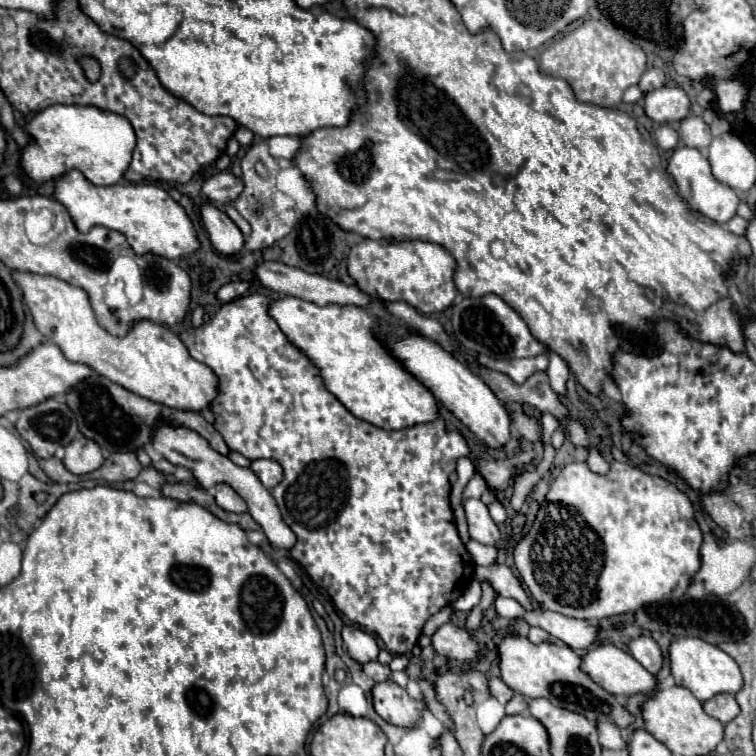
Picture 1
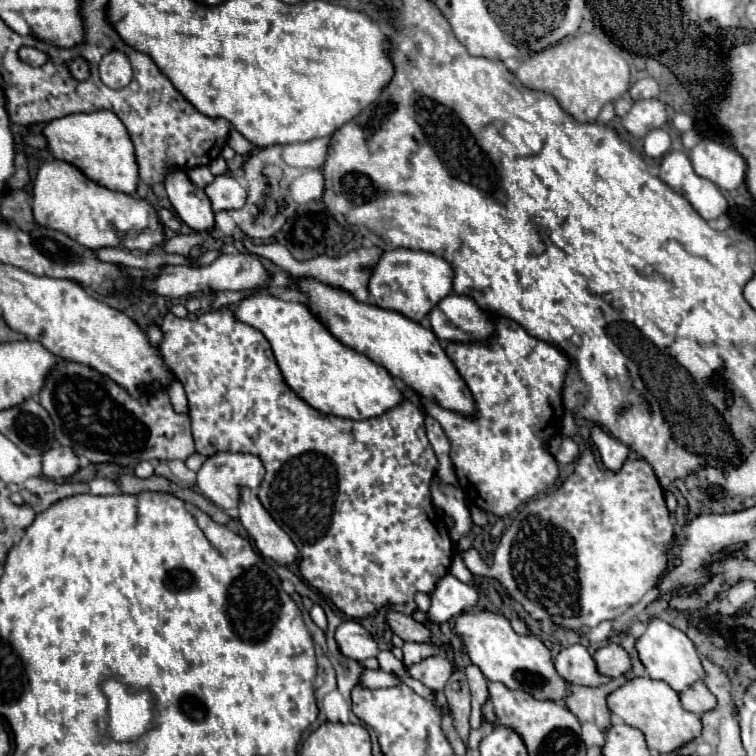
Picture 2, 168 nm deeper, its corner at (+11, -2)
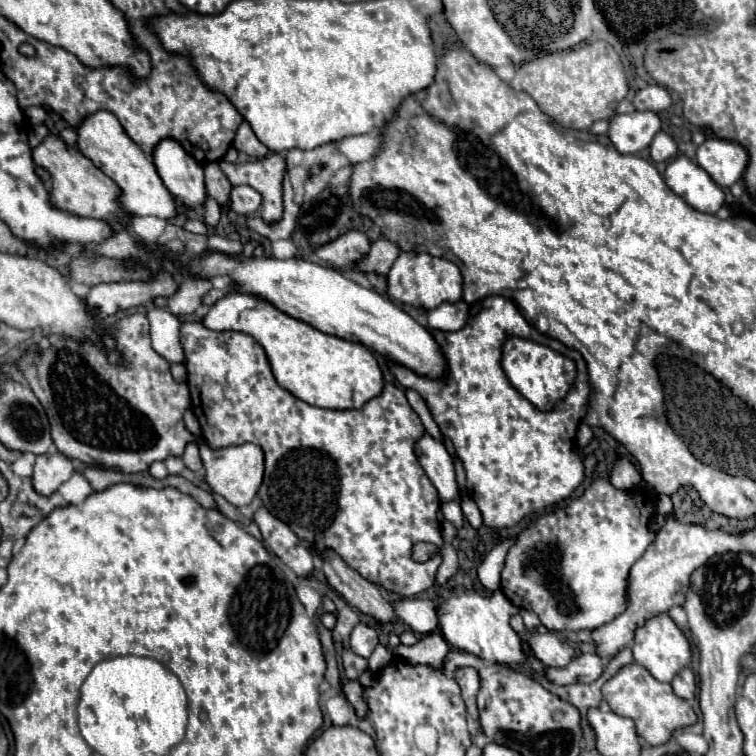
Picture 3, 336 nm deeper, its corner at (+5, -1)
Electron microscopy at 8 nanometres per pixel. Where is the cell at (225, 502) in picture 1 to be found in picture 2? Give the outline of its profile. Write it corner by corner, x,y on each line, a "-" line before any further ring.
221,452
221,454
209,456
209,460
201,466
201,470
197,472
197,486
201,488
203,496
209,498
215,506
227,512
235,512
239,502
239,488
249,486
251,490
255,490
263,482
263,476
265,476
265,466
257,456

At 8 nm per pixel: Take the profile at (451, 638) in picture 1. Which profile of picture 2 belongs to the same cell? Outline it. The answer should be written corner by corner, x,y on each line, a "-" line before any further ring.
389,612
387,624
405,642
417,642
417,644
431,642
431,630
411,616
405,616
405,614
399,614
399,612

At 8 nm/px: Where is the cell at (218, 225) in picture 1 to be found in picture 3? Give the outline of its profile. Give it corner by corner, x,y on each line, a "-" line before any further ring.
161,139
153,149
153,163
165,187
187,207
203,205
205,181
203,167
183,151
175,139

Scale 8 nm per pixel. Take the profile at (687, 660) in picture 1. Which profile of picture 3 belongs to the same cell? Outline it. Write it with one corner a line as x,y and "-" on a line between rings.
667,613
649,617
645,621
645,625
637,627
631,651
639,665
643,665
657,681
667,681
667,683
675,677
675,673
679,673
691,661
689,641
685,639
685,635
679,631
679,627
673,623
673,619

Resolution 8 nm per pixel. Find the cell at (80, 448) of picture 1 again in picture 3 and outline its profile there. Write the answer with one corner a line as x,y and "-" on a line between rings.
45,453
35,457
33,467
33,489
39,495
53,495
73,475
71,461
61,453

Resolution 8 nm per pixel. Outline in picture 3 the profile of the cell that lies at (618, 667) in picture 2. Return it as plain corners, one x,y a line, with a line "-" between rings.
581,653
565,667
545,667
543,675
555,685
593,683
603,673
603,667
603,659
599,659
595,653

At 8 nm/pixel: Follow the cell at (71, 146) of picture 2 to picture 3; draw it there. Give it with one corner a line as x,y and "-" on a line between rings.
97,111
81,123
77,133
79,151
87,155
95,163
95,167
99,167
107,177
111,177
117,183
121,191
121,205
127,213
137,217
155,215
159,219
173,219
177,215
175,197
165,189
155,165
137,147
137,143
127,137
115,115
111,115
109,111

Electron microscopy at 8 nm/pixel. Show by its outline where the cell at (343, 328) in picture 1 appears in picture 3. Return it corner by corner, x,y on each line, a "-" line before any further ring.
229,293
209,307
201,323
211,331
241,331
251,335
265,349
277,383
309,405
323,409
357,409
383,389
381,369
367,347
325,335
315,327
281,313
259,297

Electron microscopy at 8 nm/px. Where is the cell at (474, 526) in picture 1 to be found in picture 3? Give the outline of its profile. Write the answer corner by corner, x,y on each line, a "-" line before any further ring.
423,433
419,437
419,441
415,443
415,453
417,453
419,463
425,469
427,477
437,487
441,501
447,501
447,499
459,501
459,489
455,483
453,459
447,453
445,445
441,441
433,439
429,433

